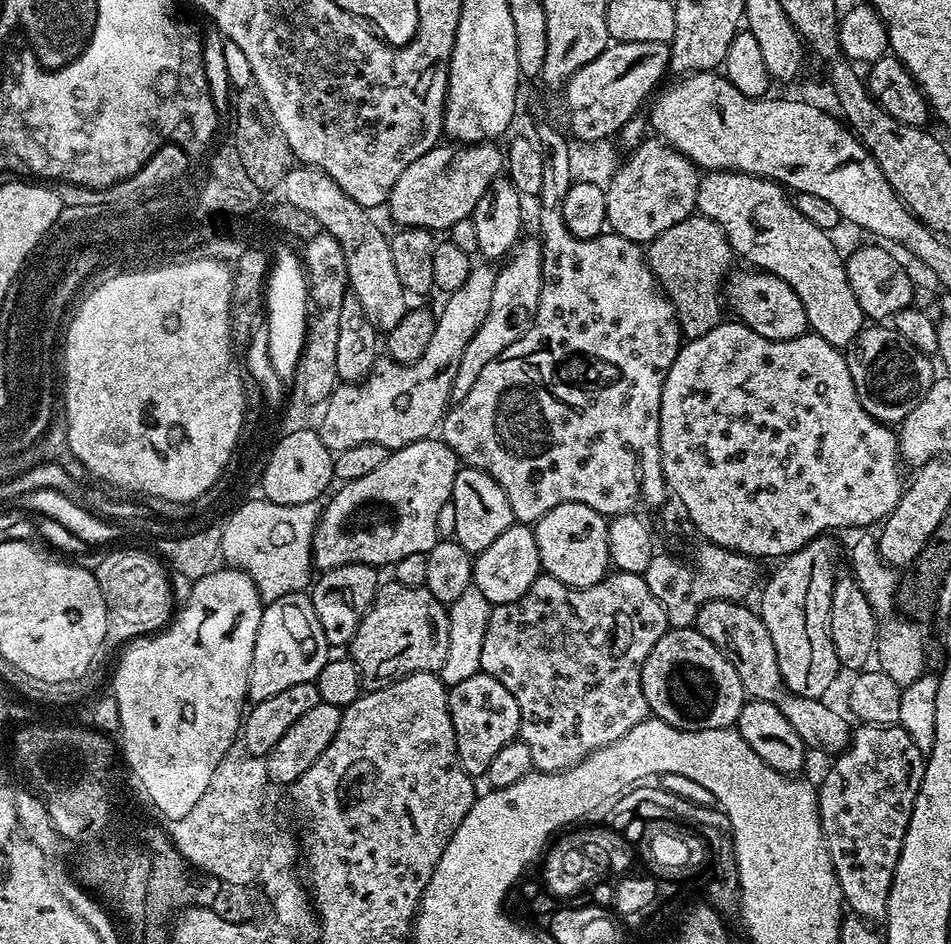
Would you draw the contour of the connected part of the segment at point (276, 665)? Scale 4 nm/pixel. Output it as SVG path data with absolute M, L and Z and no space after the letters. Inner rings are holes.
M307 591L291 592L277 600L267 601L264 605L262 622L258 626L258 638L254 638L254 658L248 683L248 700L252 704L262 702L266 698L274 698L274 694L298 686L298 682L313 682L322 670L324 663L330 659L330 646L326 642L326 634L322 634L322 622L318 614L314 614L314 602Z

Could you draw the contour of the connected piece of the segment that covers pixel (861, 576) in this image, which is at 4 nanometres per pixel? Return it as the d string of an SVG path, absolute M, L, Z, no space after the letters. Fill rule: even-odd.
M870 532L859 533L859 536L850 550L851 575L854 576L856 584L866 595L866 600L875 610L877 618L876 629L876 651L874 653L879 671L886 673L888 678L894 680L895 684L904 687L914 682L925 673L926 652L924 640L919 625L907 617L896 613L895 596L899 587L897 571L880 557L879 541Z

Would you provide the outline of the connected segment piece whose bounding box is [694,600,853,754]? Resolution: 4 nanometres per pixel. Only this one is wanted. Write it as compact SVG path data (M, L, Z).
M735 600L706 602L698 610L694 627L726 657L734 670L738 670L738 678L751 699L770 702L786 714L786 722L794 726L794 734L802 738L805 749L817 748L820 752L831 754L843 752L852 739L853 729L848 728L849 717L843 711L835 712L830 705L823 704L823 699L799 696L784 685L778 670L778 654L774 654L774 642L770 642L770 630L766 630L759 611L752 609L751 612L746 605Z

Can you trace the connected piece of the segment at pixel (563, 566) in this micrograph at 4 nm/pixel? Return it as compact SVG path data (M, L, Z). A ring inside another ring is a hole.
M566 502L562 506L554 506L554 510L550 510L534 525L541 569L566 586L594 586L610 571L608 525L609 521L601 512L595 512L585 504Z

